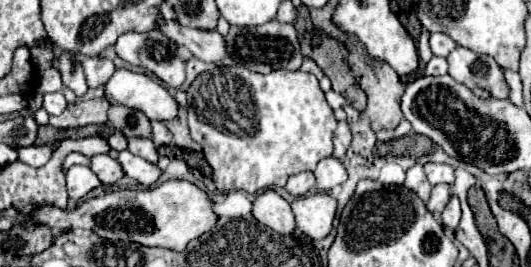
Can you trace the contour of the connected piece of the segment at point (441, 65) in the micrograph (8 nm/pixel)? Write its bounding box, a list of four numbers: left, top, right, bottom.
[425,56,447,76]

